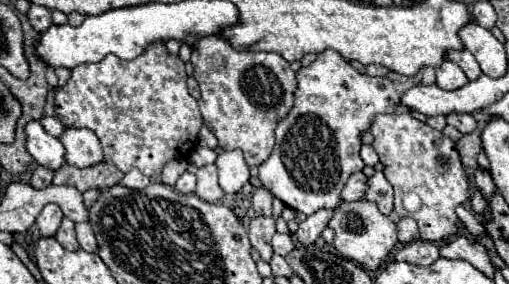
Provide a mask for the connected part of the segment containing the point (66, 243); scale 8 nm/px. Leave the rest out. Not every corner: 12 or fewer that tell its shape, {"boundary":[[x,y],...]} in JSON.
{"boundary":[[62,219],[56,231],[58,243],[68,251],[80,249],[74,223]]}

